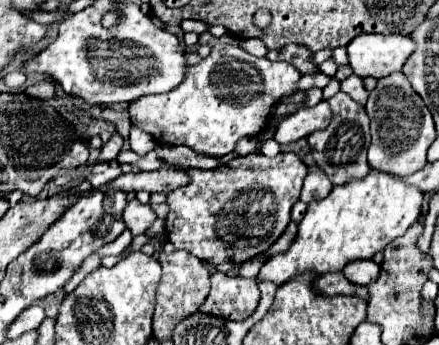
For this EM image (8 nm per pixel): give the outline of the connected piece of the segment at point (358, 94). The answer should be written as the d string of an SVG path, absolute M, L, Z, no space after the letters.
M355 74L353 76L349 76L347 80L343 80L341 82L341 90L345 92L345 94L349 94L357 104L361 104L361 106L365 106L365 102L367 102L367 90L363 88L363 80L361 78L357 78Z

